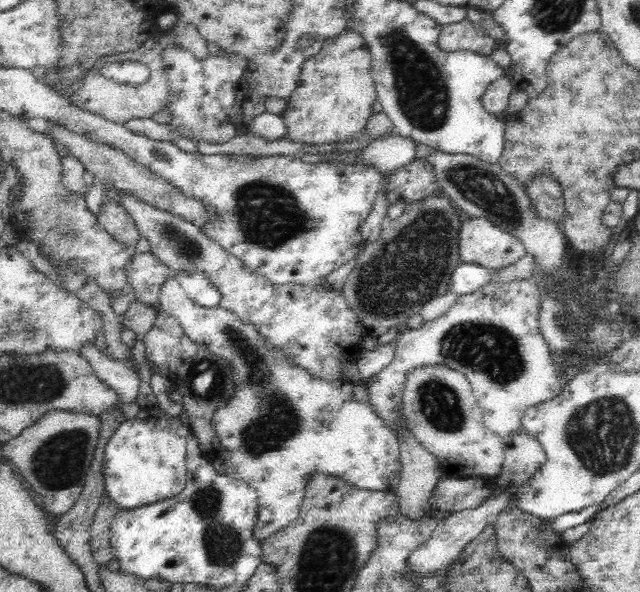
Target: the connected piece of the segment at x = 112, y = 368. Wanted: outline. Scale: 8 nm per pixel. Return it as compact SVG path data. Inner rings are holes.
M87 343L80 348L79 353L90 362L99 380L119 393L118 400L120 402L136 400L140 379L131 351L127 358L115 360L103 355L96 345Z

